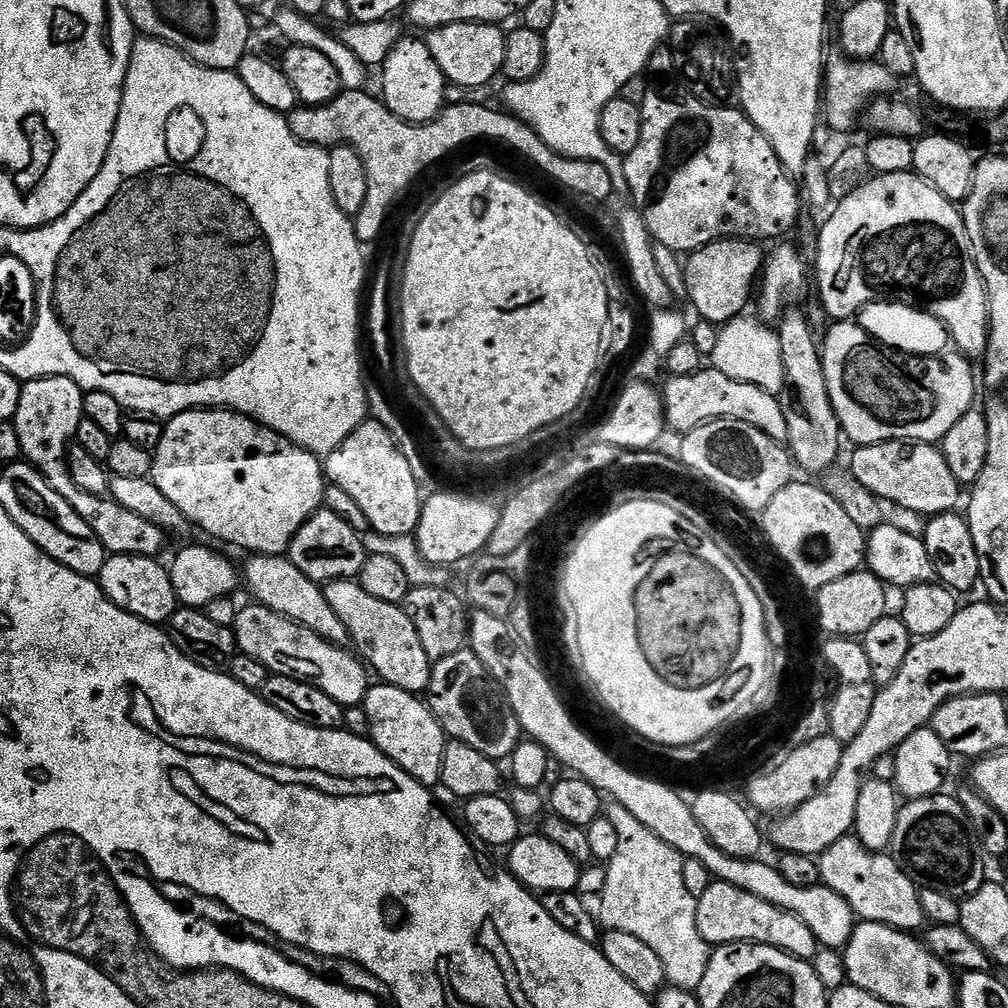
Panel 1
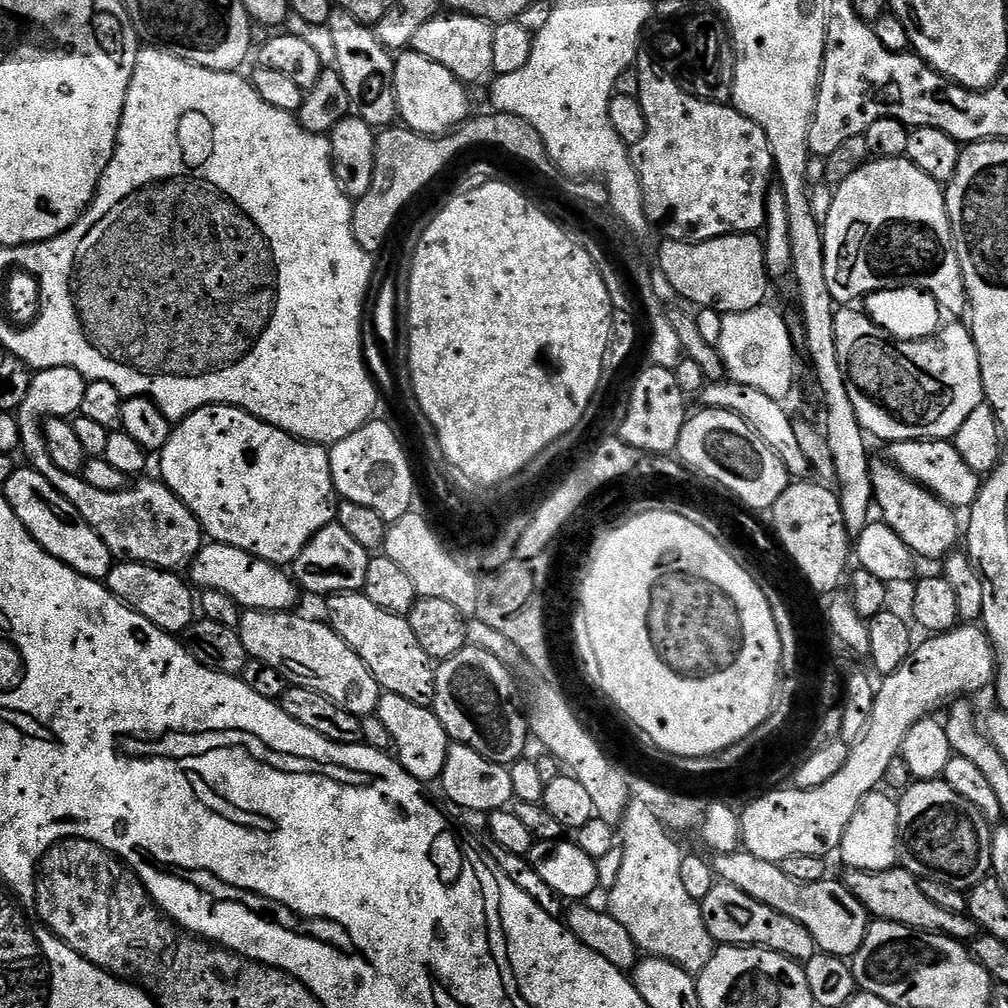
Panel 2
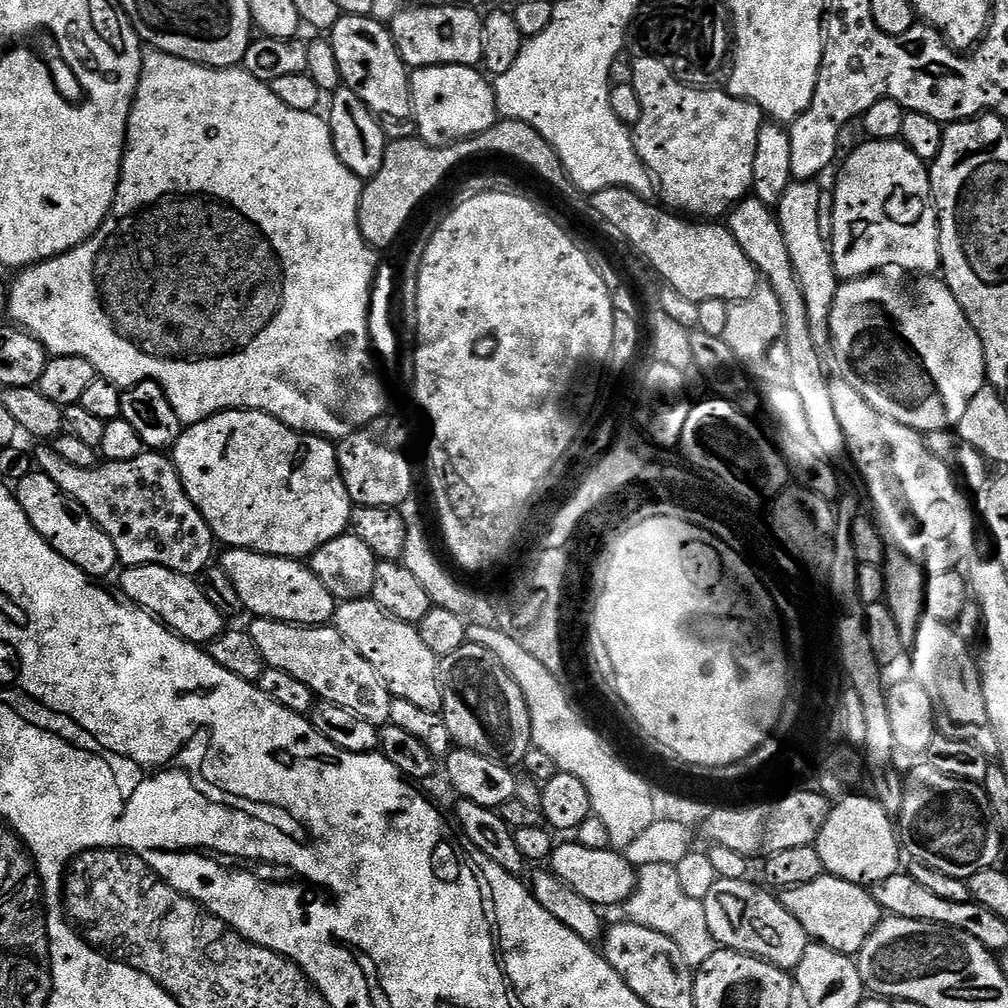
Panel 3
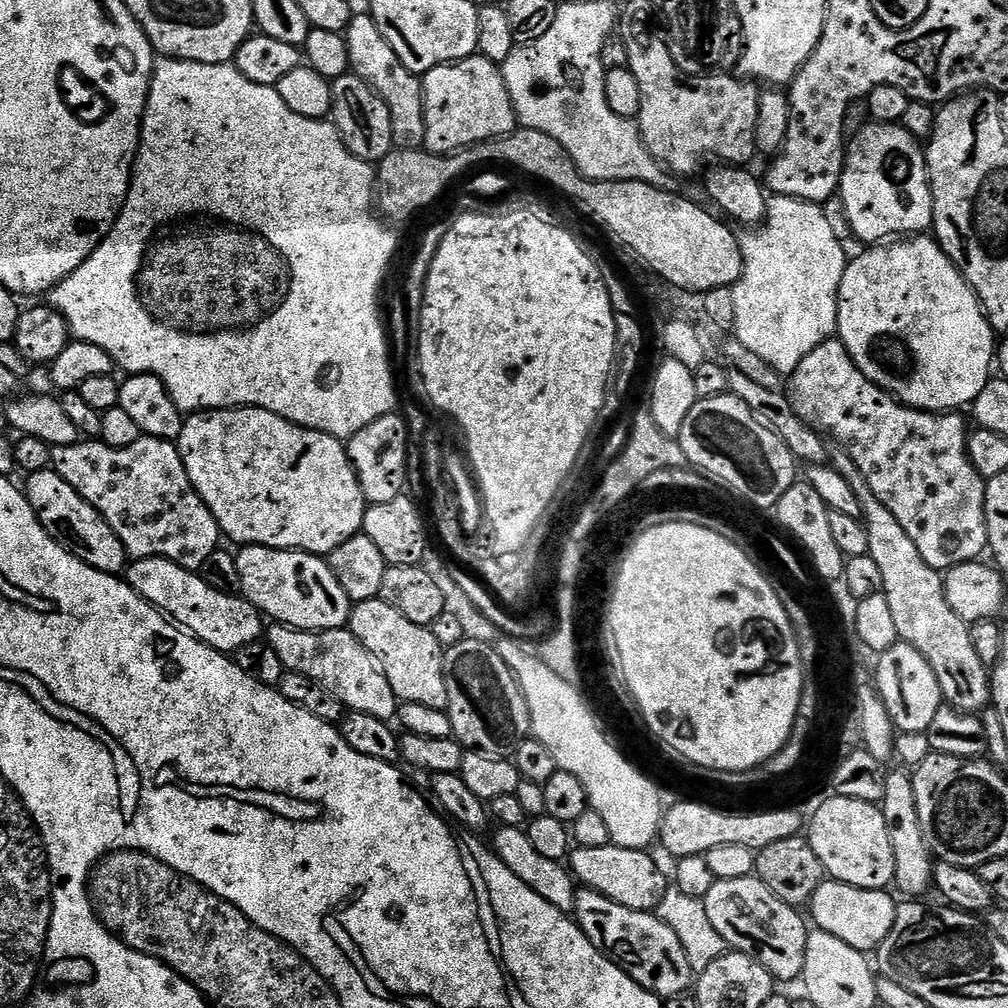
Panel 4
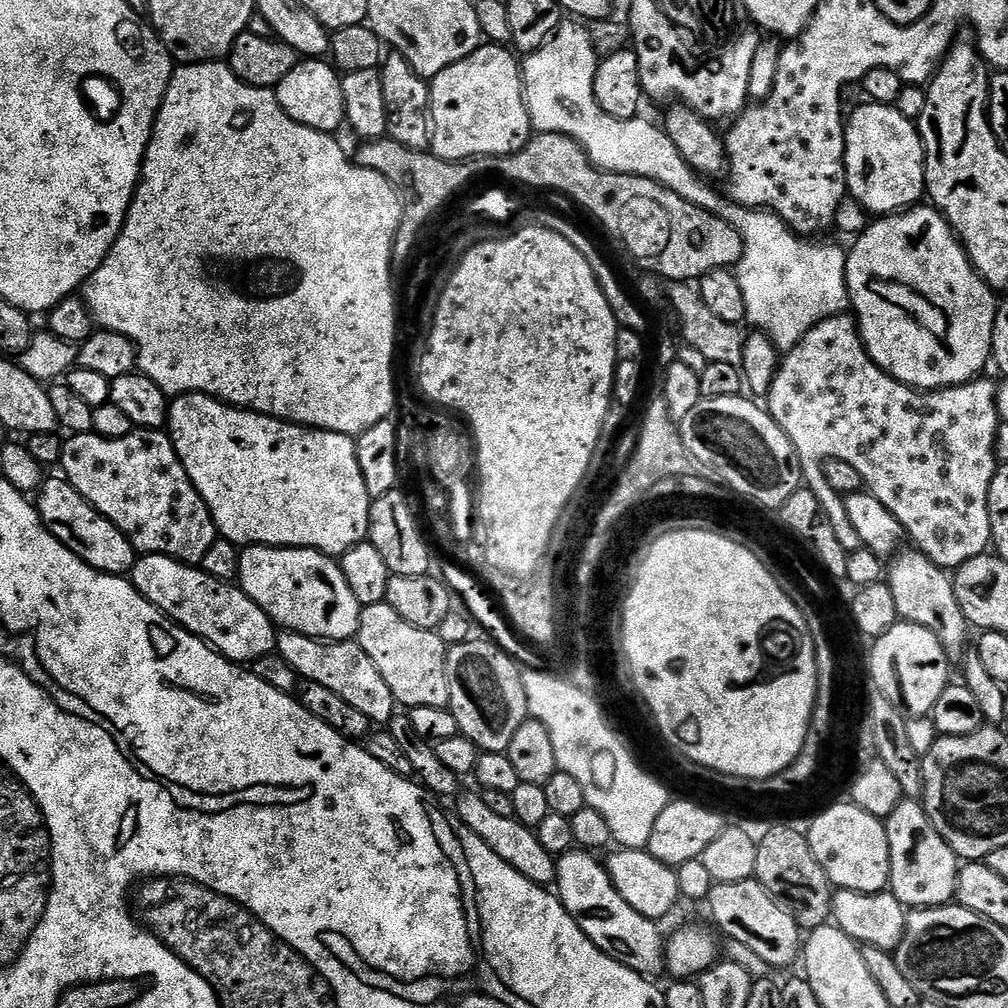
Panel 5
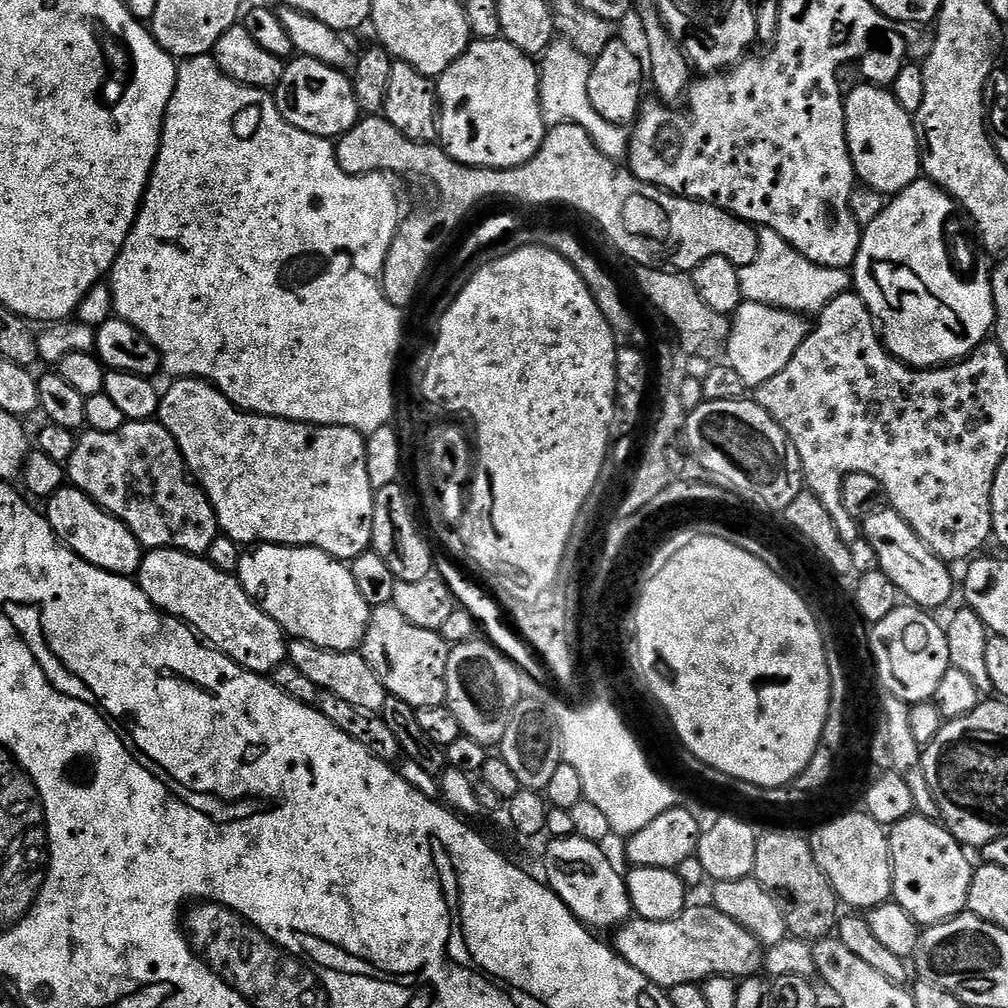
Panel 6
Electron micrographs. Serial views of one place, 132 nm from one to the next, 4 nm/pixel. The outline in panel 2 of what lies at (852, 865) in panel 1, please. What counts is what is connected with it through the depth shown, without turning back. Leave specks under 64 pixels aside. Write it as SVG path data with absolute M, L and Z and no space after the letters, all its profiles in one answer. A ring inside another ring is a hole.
M897 866L885 872L845 871L842 882L862 902L869 917L878 920L889 920L907 928L916 928L920 932L937 932L949 936L951 940L971 942L976 939L978 929L976 923L963 912L942 910L942 906L934 906L926 894L922 894L920 880L909 874L903 866Z

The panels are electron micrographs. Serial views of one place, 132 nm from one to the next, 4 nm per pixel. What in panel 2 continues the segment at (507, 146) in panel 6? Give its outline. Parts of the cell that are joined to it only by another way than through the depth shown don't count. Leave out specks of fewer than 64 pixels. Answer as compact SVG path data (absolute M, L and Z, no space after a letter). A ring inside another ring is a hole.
M405 50L395 57L392 73L392 91L398 98L399 119L403 127L424 136L447 136L469 119L469 89L463 80L450 74L446 66L438 66L438 62L430 62L430 58L422 54Z

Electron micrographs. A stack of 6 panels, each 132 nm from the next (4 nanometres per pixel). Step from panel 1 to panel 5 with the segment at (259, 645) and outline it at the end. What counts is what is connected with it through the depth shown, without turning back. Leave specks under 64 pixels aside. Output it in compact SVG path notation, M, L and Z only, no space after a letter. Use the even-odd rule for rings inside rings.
M284 630L277 635L276 646L280 656L290 662L290 666L301 680L318 682L318 686L334 690L338 698L350 702L354 710L366 714L366 718L372 721L373 725L387 725L388 721L397 715L398 705L394 694L390 694L390 686L386 686L382 674L378 674L378 666L374 666L374 661L355 639L329 642Z

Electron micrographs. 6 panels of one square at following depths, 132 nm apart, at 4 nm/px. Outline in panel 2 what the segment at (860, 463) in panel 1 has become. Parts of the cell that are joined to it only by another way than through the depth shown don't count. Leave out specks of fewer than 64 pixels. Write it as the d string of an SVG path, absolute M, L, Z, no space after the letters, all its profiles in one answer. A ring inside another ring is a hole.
M897 440L887 445L887 459L895 464L898 471L930 490L939 500L954 510L971 509L978 498L982 483L981 473L970 470L962 454L958 454L952 440Z

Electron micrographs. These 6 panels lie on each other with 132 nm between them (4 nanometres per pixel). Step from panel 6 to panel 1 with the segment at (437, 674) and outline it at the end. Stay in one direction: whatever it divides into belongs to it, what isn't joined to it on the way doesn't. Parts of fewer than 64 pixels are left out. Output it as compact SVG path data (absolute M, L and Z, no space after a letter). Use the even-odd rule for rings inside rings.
M330 580L323 589L326 602L330 602L330 610L334 610L342 626L346 626L348 640L356 647L354 652L360 660L375 675L377 672L383 683L413 694L427 693L433 661L428 659L426 650L422 650L418 630L414 630L414 622L410 622L403 607L381 602L379 598L366 594L356 580Z

